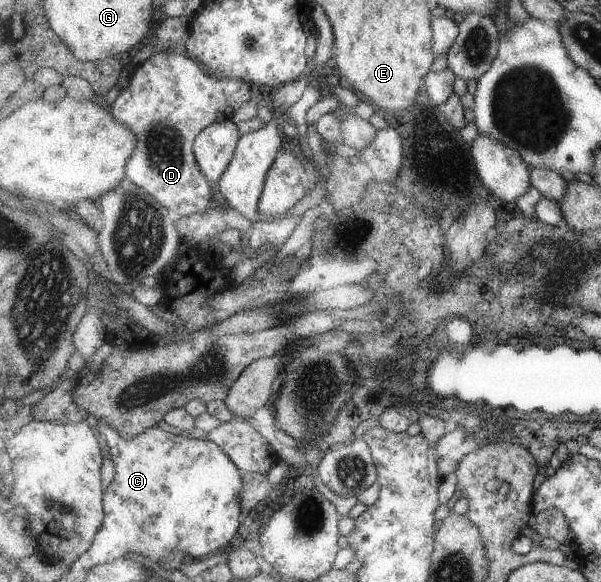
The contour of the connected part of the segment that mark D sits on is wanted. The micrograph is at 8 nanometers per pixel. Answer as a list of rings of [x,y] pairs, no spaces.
[[[185,51],[180,54],[160,52],[150,56],[136,66],[129,81],[129,86],[121,90],[111,105],[113,115],[126,125],[132,127],[138,143],[130,158],[126,171],[128,179],[141,187],[148,195],[159,201],[175,217],[191,216],[205,212],[211,203],[211,185],[196,161],[194,144],[206,128],[212,124],[231,120],[235,111],[247,101],[254,100],[251,84],[236,78],[217,78],[203,71],[199,63],[189,59]]]

